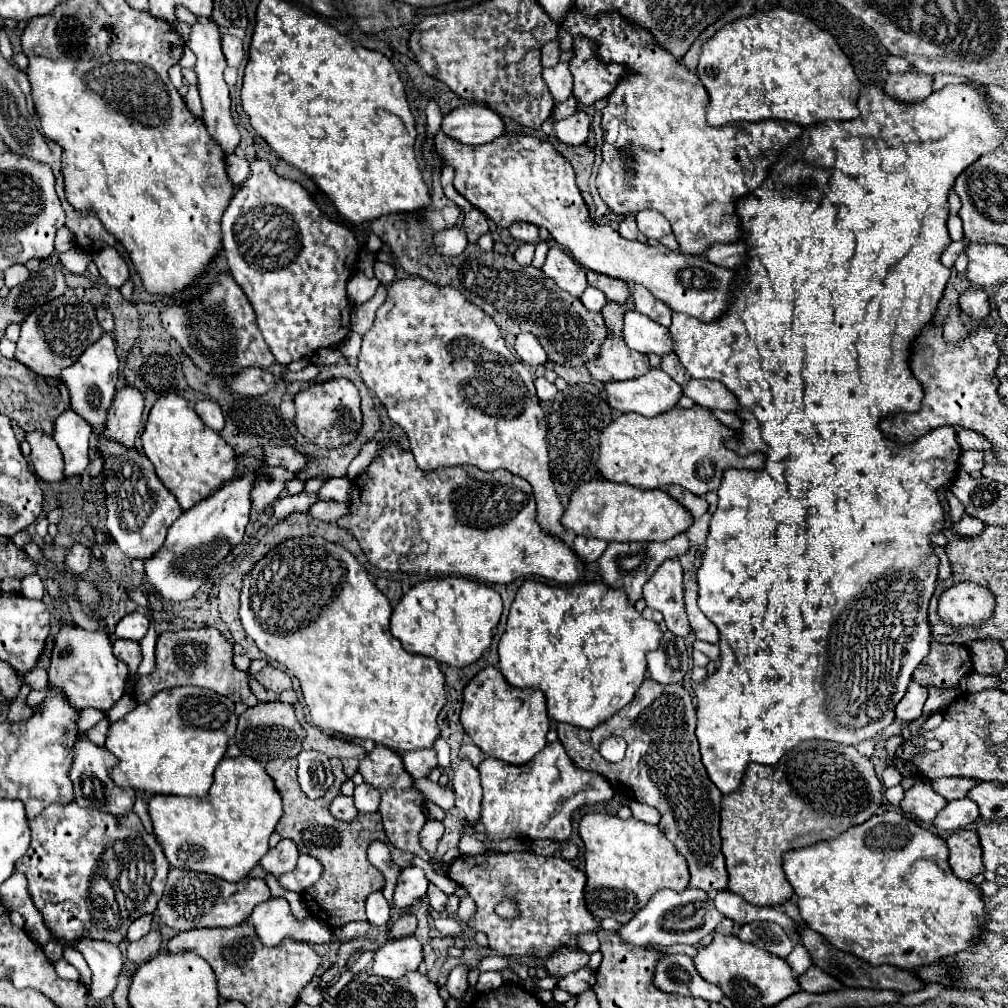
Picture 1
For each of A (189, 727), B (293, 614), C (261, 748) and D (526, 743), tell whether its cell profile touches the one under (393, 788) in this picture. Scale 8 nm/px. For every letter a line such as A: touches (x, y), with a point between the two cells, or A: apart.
A: apart
B: touches (390, 748)
C: apart
D: apart

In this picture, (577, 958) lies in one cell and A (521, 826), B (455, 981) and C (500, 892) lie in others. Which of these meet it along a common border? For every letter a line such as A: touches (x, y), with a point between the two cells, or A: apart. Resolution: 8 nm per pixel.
A: apart
B: apart
C: touches (559, 950)

